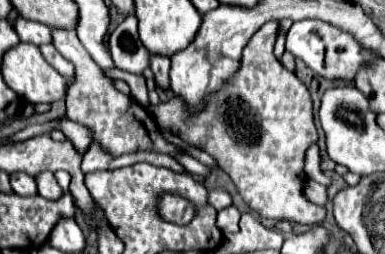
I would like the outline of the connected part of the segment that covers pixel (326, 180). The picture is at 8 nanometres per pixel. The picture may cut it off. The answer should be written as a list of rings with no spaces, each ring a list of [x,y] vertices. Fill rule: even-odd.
[[[313,144],[305,154],[305,174],[307,174],[307,178],[311,178],[327,188],[331,186],[331,178],[325,176],[325,172],[321,170],[321,152],[319,152],[317,144]]]

